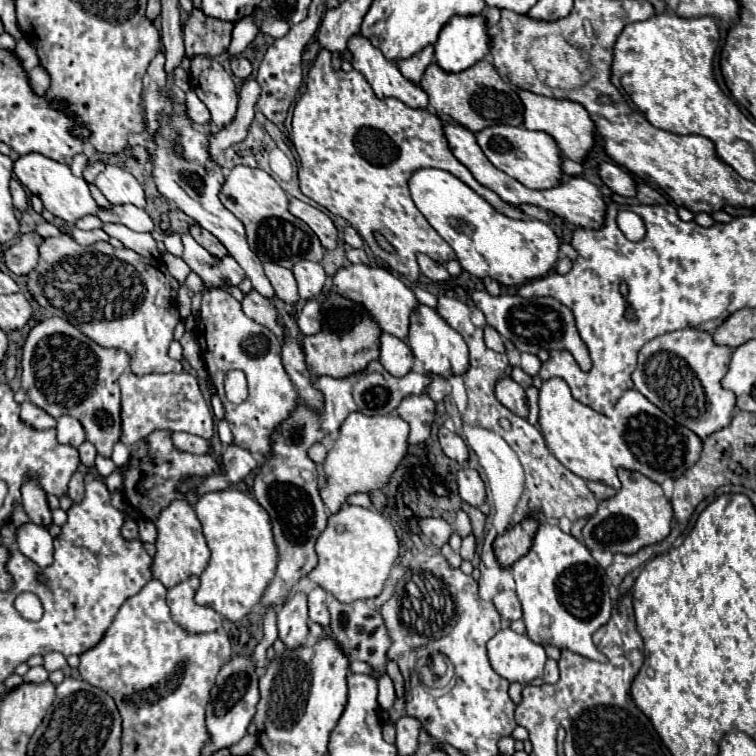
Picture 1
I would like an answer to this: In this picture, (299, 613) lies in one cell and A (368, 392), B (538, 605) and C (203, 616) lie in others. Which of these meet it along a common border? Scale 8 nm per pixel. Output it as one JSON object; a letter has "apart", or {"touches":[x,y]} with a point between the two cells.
{"A":{"touches":[287,600]},"B":"apart","C":"apart"}

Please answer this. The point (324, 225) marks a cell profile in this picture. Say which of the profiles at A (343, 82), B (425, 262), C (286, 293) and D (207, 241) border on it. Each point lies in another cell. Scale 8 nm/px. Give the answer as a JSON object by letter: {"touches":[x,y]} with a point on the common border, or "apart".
{"A":{"touches":[320,207]},"B":"apart","C":"apart","D":"apart"}

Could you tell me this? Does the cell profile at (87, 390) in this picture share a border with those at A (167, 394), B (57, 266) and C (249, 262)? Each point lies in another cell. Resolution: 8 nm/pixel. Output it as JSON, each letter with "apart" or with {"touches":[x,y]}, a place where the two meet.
{"A":{"touches":[120,403]},"B":{"touches":[91,338]},"C":"apart"}

